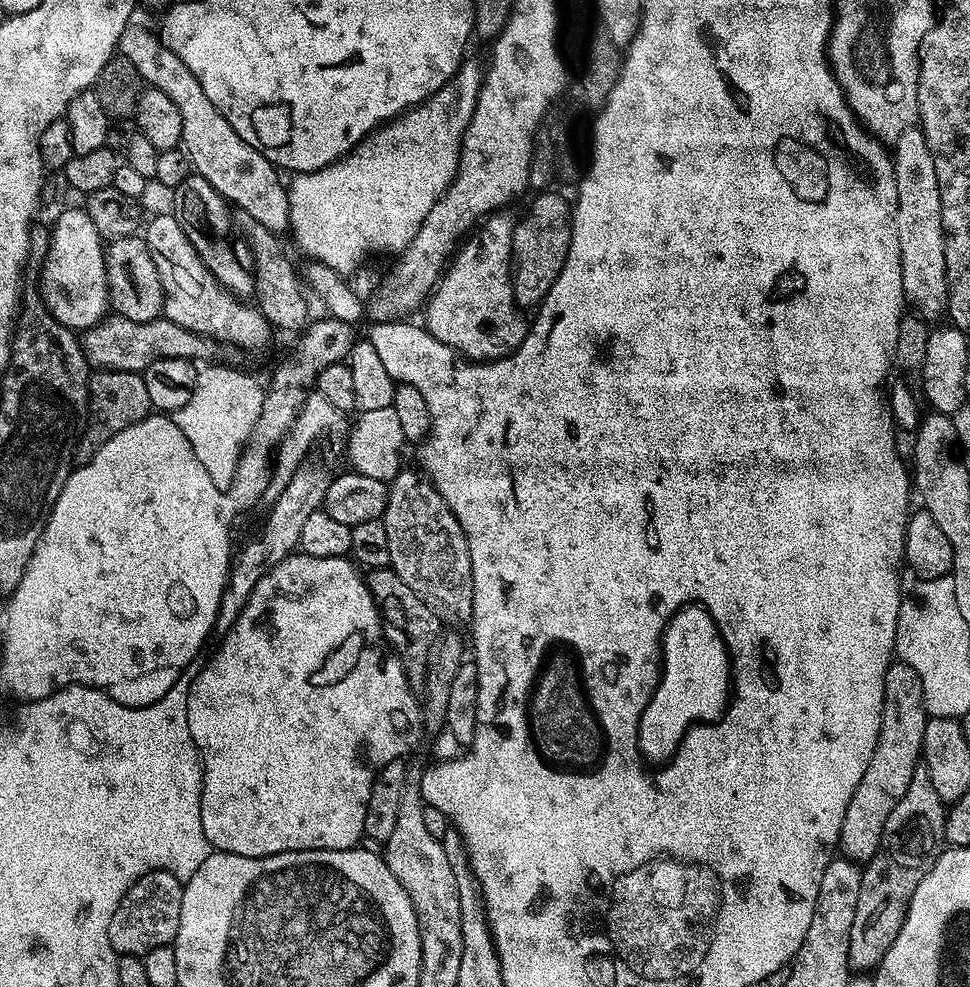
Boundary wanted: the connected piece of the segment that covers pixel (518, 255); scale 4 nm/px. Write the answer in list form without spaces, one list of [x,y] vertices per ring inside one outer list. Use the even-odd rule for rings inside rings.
[[[540,190],[528,204],[528,213],[516,220],[512,235],[512,297],[524,310],[532,310],[544,299],[554,278],[566,262],[572,237],[572,209],[569,201],[564,201],[553,190]]]

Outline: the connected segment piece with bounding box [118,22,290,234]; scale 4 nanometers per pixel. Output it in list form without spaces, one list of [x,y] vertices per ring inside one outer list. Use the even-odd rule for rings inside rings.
[[[139,22],[133,23],[122,34],[118,52],[134,64],[145,85],[162,90],[162,94],[166,94],[166,98],[178,106],[182,114],[180,143],[192,163],[193,173],[206,178],[206,182],[210,182],[210,186],[214,186],[214,190],[218,190],[218,194],[222,194],[229,205],[262,222],[266,230],[277,234],[287,233],[290,206],[285,181],[280,181],[281,173],[259,150],[250,146],[250,142],[242,142],[242,138],[238,138],[238,130],[234,130],[234,126],[222,118],[218,106],[206,98],[202,82],[190,74],[182,58],[170,51],[153,29],[151,32],[143,28]]]

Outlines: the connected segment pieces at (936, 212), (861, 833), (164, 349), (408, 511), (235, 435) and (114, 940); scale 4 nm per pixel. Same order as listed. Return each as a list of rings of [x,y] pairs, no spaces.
[[[918,126],[906,130],[894,145],[894,174],[898,186],[896,229],[902,258],[902,286],[904,299],[914,307],[915,315],[928,322],[936,322],[945,315],[948,306],[946,258],[944,257],[944,227],[938,178],[934,174],[934,158],[926,146],[924,131]]]
[[[904,663],[889,664],[884,679],[884,709],[874,758],[870,758],[870,766],[866,766],[866,774],[862,774],[858,790],[854,790],[850,806],[846,806],[846,818],[842,818],[838,852],[843,859],[867,862],[874,858],[886,818],[890,818],[890,810],[898,806],[898,798],[906,794],[906,786],[910,786],[910,778],[914,778],[914,770],[921,763],[929,719],[924,709],[922,680],[918,674]]]
[[[115,314],[95,324],[83,333],[82,343],[89,365],[93,369],[126,370],[127,372],[143,373],[154,361],[162,358],[182,358],[198,362],[212,362],[222,351],[221,345],[212,337],[202,336],[177,323],[170,322],[167,317],[161,316],[148,323],[132,322]]]
[[[401,470],[388,484],[382,519],[386,543],[390,546],[390,567],[445,625],[467,625],[472,619],[472,567],[468,539],[432,481],[416,472]]]
[[[209,363],[197,371],[190,402],[171,413],[171,417],[178,430],[186,434],[186,442],[190,442],[194,454],[198,454],[198,462],[206,466],[206,474],[214,478],[214,486],[226,490],[234,478],[234,466],[238,462],[240,451],[250,438],[258,416],[262,414],[265,389],[260,388],[254,377],[247,376],[236,368],[226,368],[220,363]]]
[[[166,870],[147,872],[122,898],[118,910],[110,918],[110,946],[120,956],[144,957],[158,946],[169,946],[178,934],[178,918],[182,914],[182,882]]]

